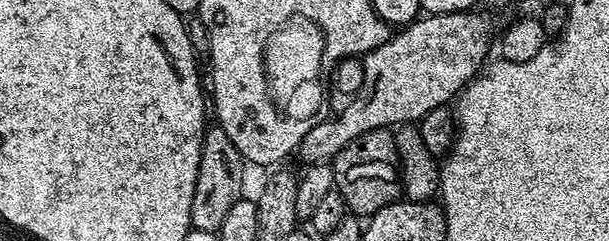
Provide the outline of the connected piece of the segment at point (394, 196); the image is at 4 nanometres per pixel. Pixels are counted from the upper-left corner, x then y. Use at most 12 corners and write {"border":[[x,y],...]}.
{"border":[[369,130],[331,161],[358,217],[402,196],[393,131]]}

